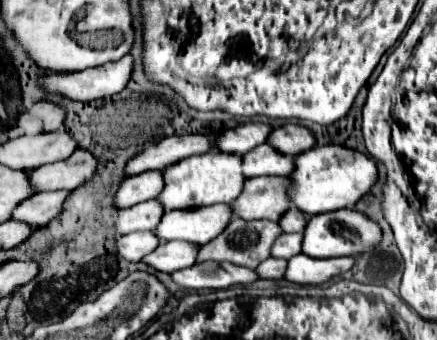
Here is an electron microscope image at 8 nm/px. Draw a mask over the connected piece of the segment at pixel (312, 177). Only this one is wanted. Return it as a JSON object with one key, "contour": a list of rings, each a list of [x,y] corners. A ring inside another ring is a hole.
{"contour":[[[328,144],[316,146],[296,156],[296,170],[290,174],[290,178],[294,180],[290,190],[294,206],[300,208],[304,214],[314,216],[340,208],[352,208],[378,182],[378,168],[376,160],[368,154],[362,154],[346,146]]]}

